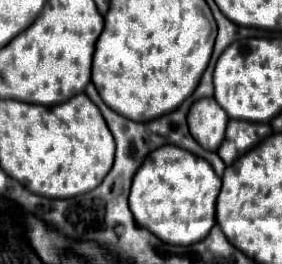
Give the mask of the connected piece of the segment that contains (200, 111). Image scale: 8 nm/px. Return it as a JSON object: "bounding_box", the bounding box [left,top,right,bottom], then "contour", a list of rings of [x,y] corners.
{"bounding_box":[187,98,229,152],"contour":[[[201,98],[191,106],[191,110],[187,114],[187,122],[189,122],[191,136],[205,150],[215,152],[225,138],[225,128],[227,128],[229,116],[213,98]]]}

